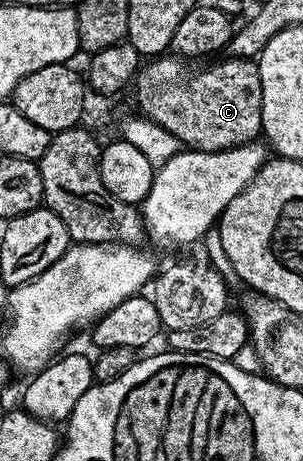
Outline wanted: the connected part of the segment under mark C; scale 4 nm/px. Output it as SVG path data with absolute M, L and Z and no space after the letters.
M226 57L226 62L217 62L214 66L209 66L206 70L197 70L194 74L189 74L189 70L184 61L172 60L173 62L161 62L165 60L153 60L153 62L144 67L138 73L135 79L135 87L137 86L137 102L141 105L140 113L151 119L155 124L159 124L163 128L167 128L167 132L171 132L171 136L175 136L186 147L195 150L229 150L232 146L244 146L246 142L254 141L261 134L261 81L259 80L259 72L257 71L257 63L253 60L243 58Z

